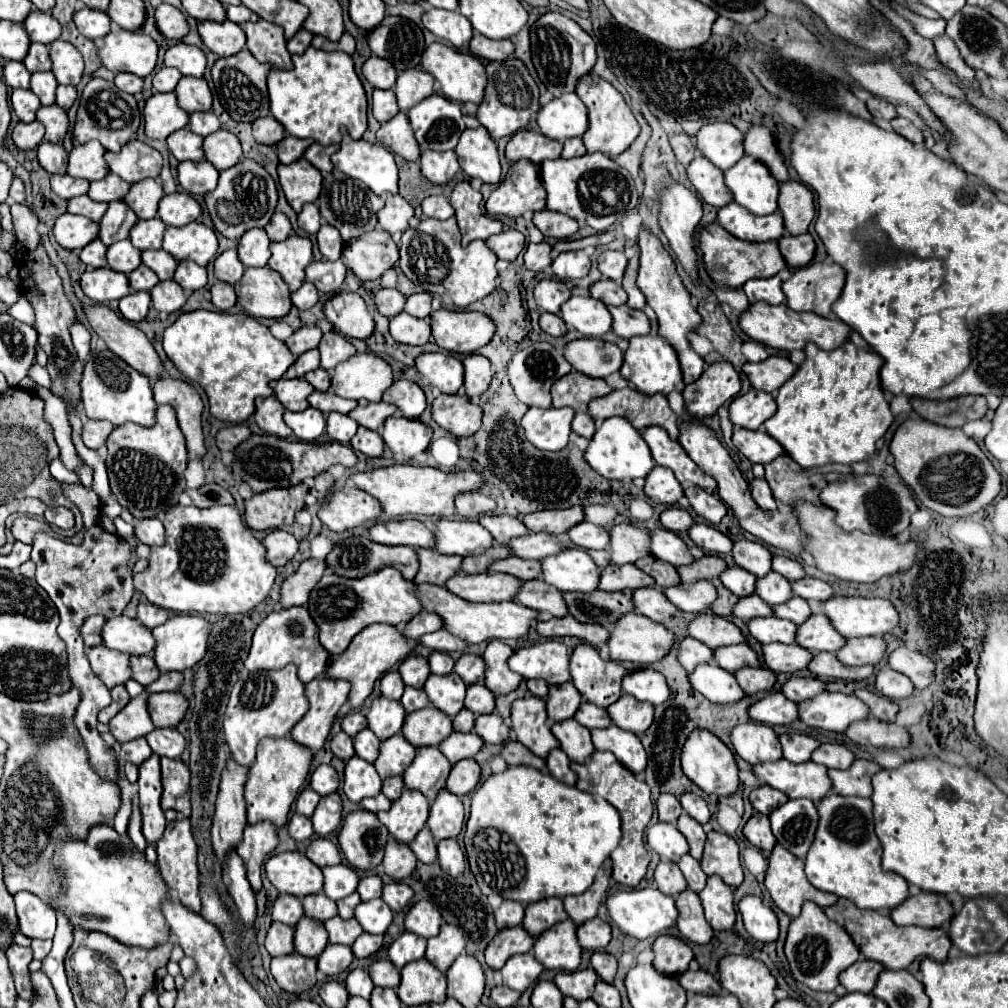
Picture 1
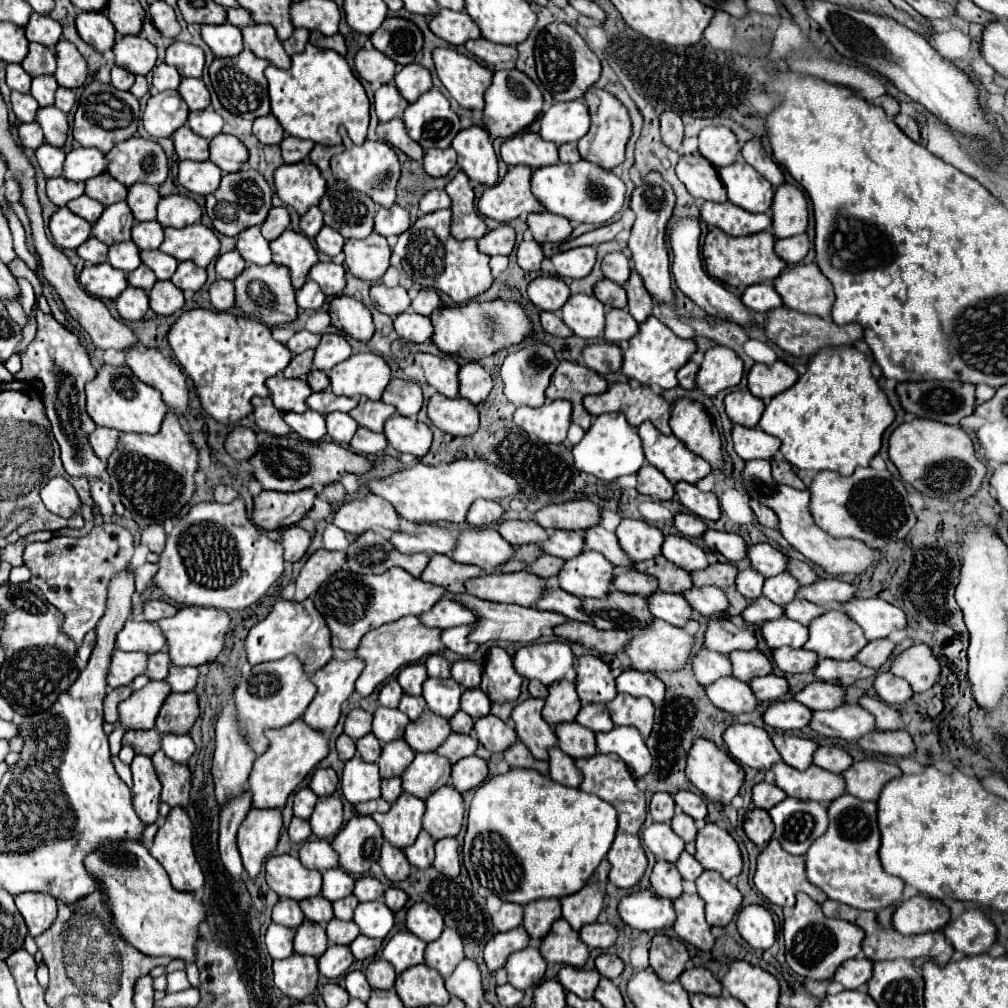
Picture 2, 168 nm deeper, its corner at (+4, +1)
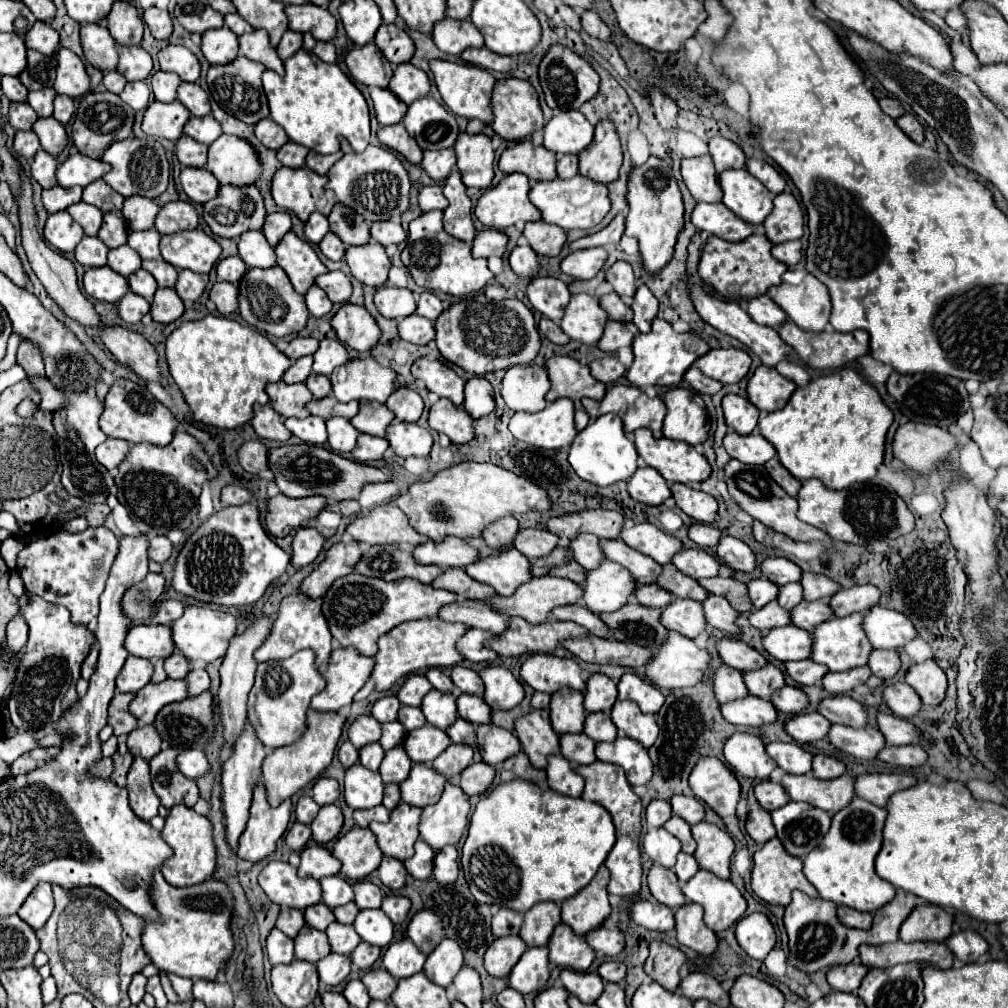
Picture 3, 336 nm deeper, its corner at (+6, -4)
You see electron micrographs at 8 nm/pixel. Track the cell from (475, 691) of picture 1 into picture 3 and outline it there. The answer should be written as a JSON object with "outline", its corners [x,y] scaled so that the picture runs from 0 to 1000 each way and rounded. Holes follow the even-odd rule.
{"outline":[[[457,688],[453,690],[453,706],[459,714],[475,720],[475,718],[487,718],[487,702],[481,698],[477,690],[471,688]]]}

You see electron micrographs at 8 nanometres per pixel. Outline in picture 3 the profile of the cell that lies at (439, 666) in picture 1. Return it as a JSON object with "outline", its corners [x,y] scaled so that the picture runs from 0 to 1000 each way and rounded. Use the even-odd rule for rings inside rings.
{"outline":[[[428,663],[428,665],[424,667],[424,675],[426,675],[428,681],[430,681],[432,685],[436,685],[436,687],[449,687],[449,688],[453,687],[449,675],[447,675],[439,665],[436,665],[436,663]]]}

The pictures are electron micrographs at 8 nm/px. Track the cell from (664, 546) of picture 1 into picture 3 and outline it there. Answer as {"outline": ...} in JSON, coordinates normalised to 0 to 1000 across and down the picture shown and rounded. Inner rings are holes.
{"outline":[[[689,544],[689,546],[676,546],[670,554],[668,560],[680,569],[686,571],[689,575],[695,573],[707,573],[713,569],[713,556],[709,552],[705,552],[703,548]]]}

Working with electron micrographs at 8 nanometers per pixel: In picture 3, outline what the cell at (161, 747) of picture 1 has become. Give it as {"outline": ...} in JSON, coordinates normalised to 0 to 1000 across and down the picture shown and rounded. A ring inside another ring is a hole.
{"outline":[[[193,742],[182,744],[176,750],[176,758],[178,758],[178,764],[189,774],[195,774],[209,764],[209,758],[207,758],[205,750],[201,748],[201,744],[193,744]]]}

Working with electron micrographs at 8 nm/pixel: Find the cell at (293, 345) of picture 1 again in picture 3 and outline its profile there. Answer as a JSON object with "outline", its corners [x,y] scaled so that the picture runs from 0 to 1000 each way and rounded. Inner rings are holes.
{"outline":[[[295,333],[295,335],[291,335],[291,337],[287,339],[287,343],[285,343],[285,347],[283,347],[283,353],[285,353],[289,359],[293,359],[293,357],[297,357],[299,353],[313,351],[314,345],[316,345],[316,339],[314,339],[313,335],[309,335],[309,333]]]}

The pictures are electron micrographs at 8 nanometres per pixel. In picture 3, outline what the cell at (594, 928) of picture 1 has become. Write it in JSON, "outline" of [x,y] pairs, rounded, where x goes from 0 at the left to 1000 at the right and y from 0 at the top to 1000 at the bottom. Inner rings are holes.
{"outline":[[[602,919],[586,923],[584,927],[580,927],[580,933],[590,944],[598,944],[600,948],[612,948],[620,938],[618,925],[614,921],[602,921]]]}

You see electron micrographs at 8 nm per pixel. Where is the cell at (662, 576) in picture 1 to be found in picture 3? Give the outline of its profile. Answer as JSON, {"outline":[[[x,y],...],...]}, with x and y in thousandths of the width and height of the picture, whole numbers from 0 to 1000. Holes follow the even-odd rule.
{"outline":[[[660,560],[658,562],[658,569],[654,571],[652,579],[656,583],[664,585],[672,593],[684,593],[684,595],[697,597],[703,591],[699,587],[699,583],[695,583],[695,579],[691,575],[676,569],[672,563],[668,563],[668,560]]]}

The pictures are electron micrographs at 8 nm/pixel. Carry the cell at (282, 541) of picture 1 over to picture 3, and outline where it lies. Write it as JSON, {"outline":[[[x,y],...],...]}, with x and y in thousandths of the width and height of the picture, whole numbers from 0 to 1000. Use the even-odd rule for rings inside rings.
{"outline":[[[307,522],[307,524],[297,524],[293,534],[291,534],[291,562],[305,562],[314,556],[316,548],[322,542],[322,532]]]}

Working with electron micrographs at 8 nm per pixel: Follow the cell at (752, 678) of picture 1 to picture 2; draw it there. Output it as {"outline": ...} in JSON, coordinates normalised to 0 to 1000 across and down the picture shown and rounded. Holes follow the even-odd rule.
{"outline":[[[761,670],[761,672],[749,672],[743,676],[745,686],[749,686],[749,691],[753,695],[771,695],[781,688],[781,676],[771,670]]]}

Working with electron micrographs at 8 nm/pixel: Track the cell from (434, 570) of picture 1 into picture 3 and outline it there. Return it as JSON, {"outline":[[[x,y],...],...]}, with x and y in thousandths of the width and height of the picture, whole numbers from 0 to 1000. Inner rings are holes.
{"outline":[[[443,563],[430,579],[430,583],[439,583],[445,587],[451,587],[459,593],[473,593],[473,595],[485,595],[489,591],[493,591],[493,587],[489,587],[487,581],[477,579],[469,573],[463,571],[461,565],[457,563]]]}

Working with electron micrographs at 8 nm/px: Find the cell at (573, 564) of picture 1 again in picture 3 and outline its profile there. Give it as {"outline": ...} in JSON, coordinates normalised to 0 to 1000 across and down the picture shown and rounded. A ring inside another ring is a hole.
{"outline":[[[598,556],[598,560],[582,569],[580,579],[576,579],[580,585],[578,599],[590,607],[610,607],[618,599],[622,599],[632,583],[632,577],[628,571],[624,571],[622,563],[616,563],[616,560]]]}

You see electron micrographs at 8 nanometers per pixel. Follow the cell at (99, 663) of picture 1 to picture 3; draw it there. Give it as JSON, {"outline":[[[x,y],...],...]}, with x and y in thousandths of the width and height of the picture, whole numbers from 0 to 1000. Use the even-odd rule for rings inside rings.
{"outline":[[[128,651],[120,669],[116,671],[116,687],[138,687],[144,679],[150,677],[152,657],[146,653]]]}

